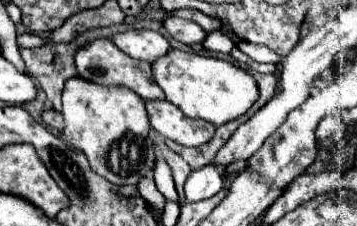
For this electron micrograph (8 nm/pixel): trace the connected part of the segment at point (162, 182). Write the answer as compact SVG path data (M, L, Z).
M158 159L156 167L154 167L154 183L158 187L158 191L168 199L168 201L174 201L180 205L180 199L178 199L178 193L174 189L174 179L172 179L172 171L170 167L166 165L164 159Z

